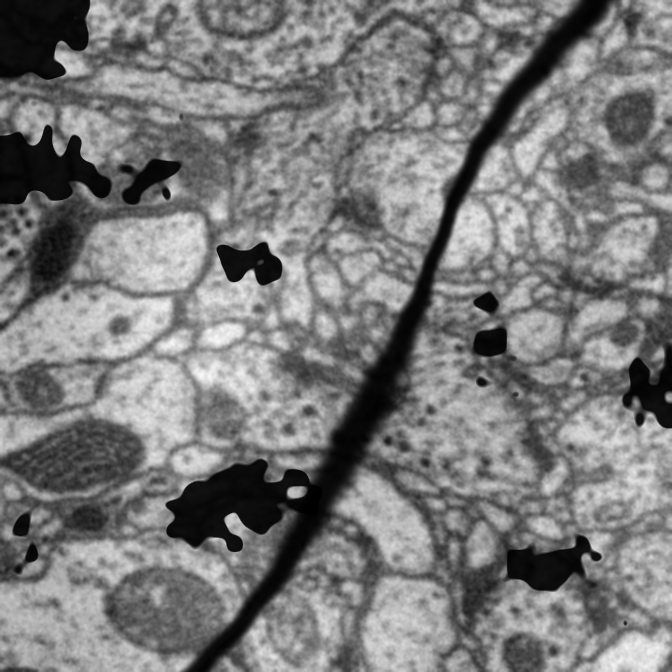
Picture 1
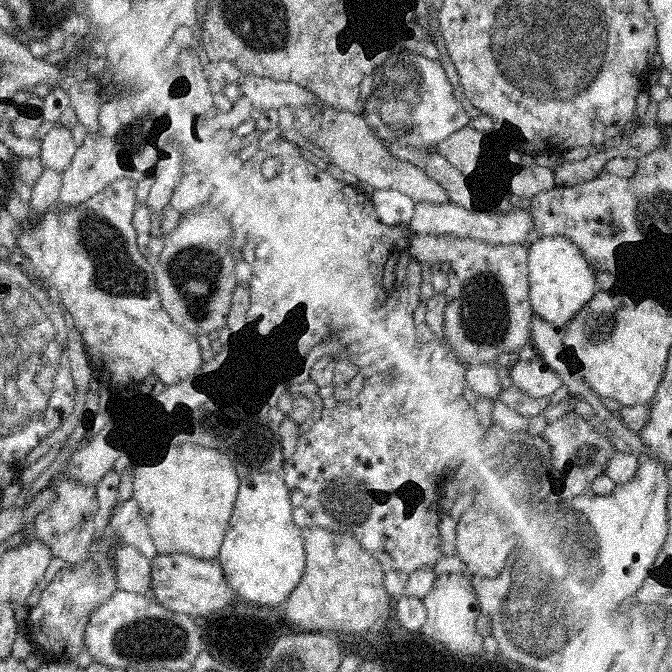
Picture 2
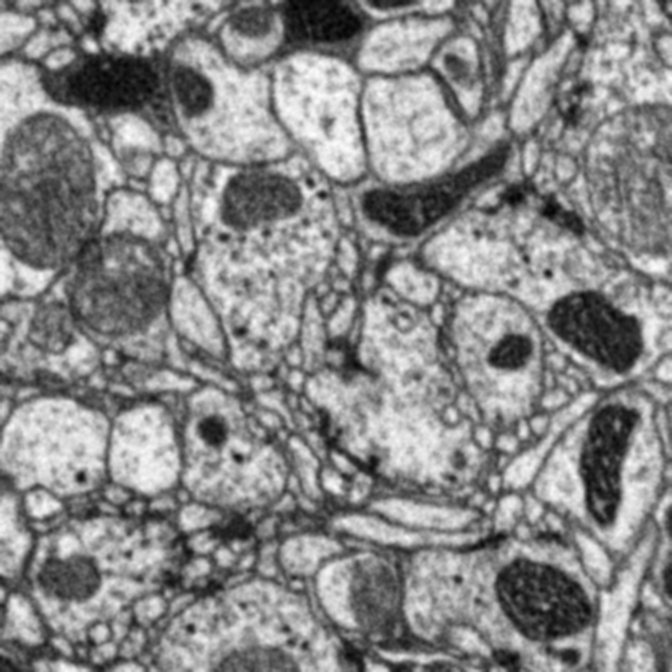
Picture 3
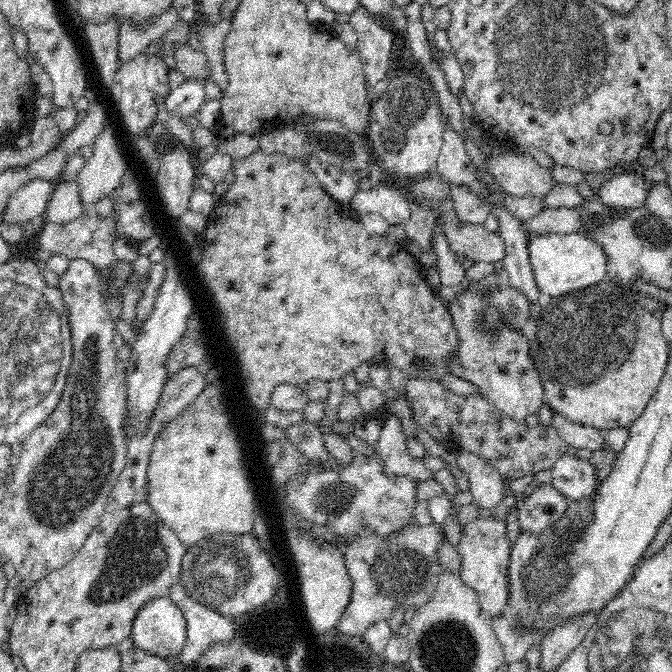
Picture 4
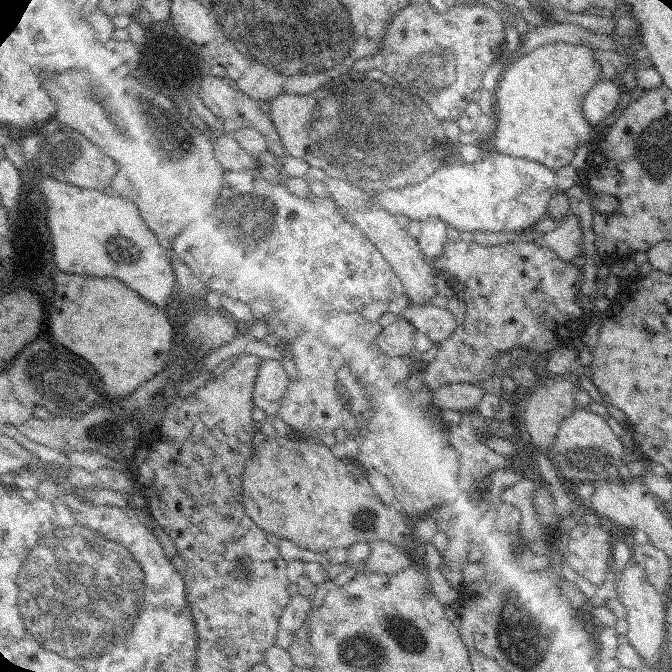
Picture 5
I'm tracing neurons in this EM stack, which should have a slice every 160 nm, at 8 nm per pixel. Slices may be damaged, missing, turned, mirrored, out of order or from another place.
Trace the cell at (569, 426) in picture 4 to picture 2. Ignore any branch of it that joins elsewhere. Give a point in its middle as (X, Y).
(534, 379)

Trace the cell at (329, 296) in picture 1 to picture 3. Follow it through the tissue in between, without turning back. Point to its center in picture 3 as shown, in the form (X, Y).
(412, 283)

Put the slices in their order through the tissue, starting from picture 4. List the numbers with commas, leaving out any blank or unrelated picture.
4, 2, 3, 5, 1

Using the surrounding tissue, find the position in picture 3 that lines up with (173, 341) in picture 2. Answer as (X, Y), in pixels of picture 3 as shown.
(489, 269)

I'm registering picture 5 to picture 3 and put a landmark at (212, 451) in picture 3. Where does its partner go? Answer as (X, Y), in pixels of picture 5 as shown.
(488, 260)

